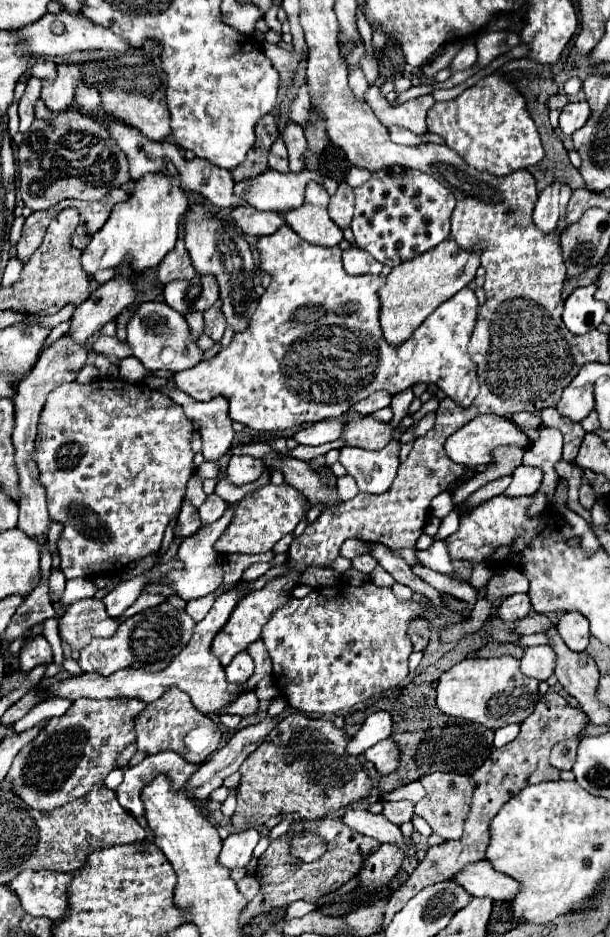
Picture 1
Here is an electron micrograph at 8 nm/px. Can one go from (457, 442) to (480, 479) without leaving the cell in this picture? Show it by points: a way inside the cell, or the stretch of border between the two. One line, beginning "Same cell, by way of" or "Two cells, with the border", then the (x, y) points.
Two cells, with the border (480, 468), (488, 466), (491, 462), (494, 462), (494, 456), (492, 455), (492, 453), (494, 452), (494, 449), (497, 449), (498, 447), (526, 447)

